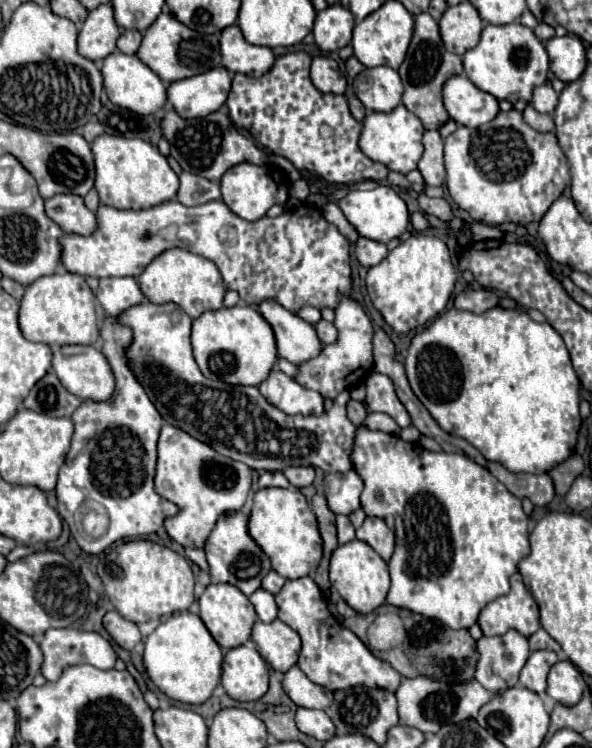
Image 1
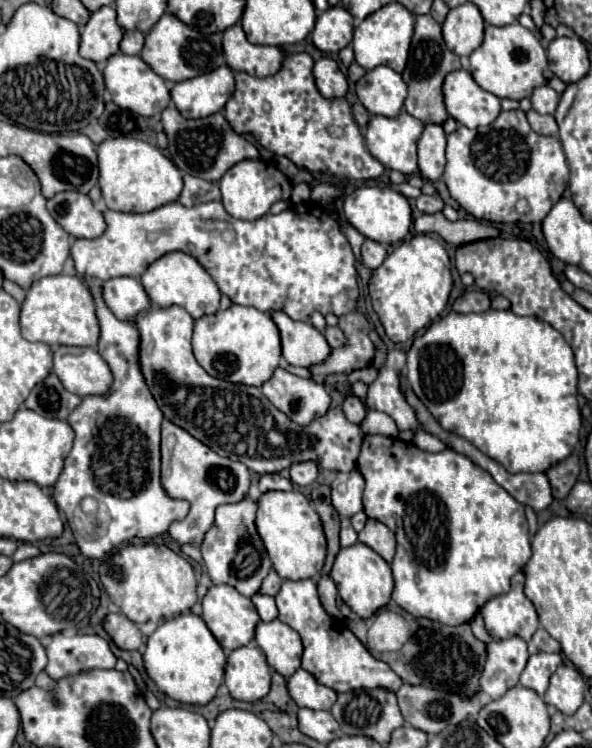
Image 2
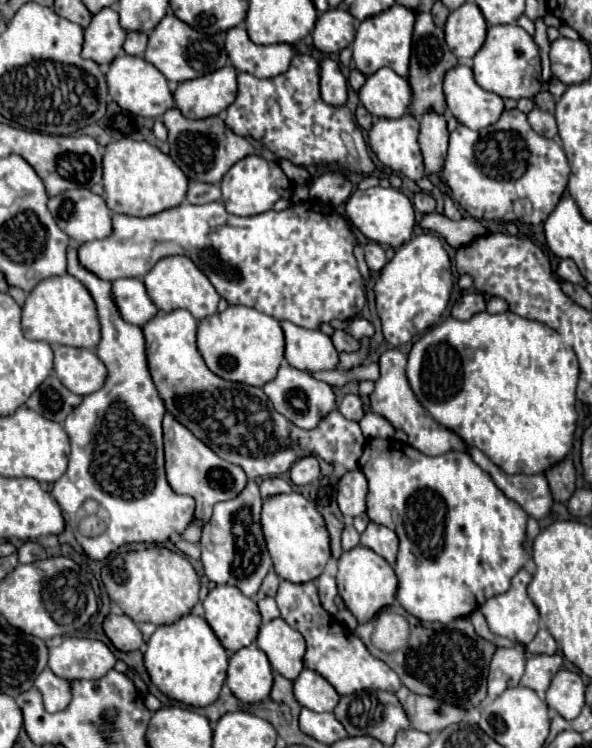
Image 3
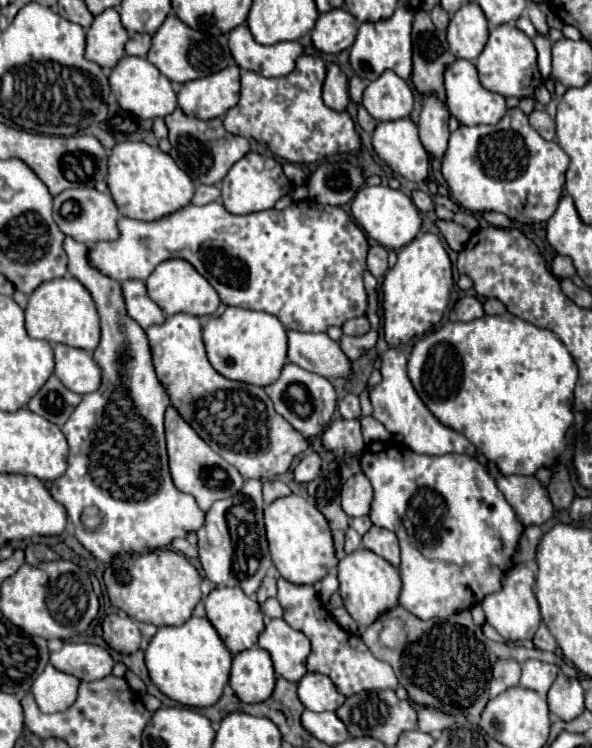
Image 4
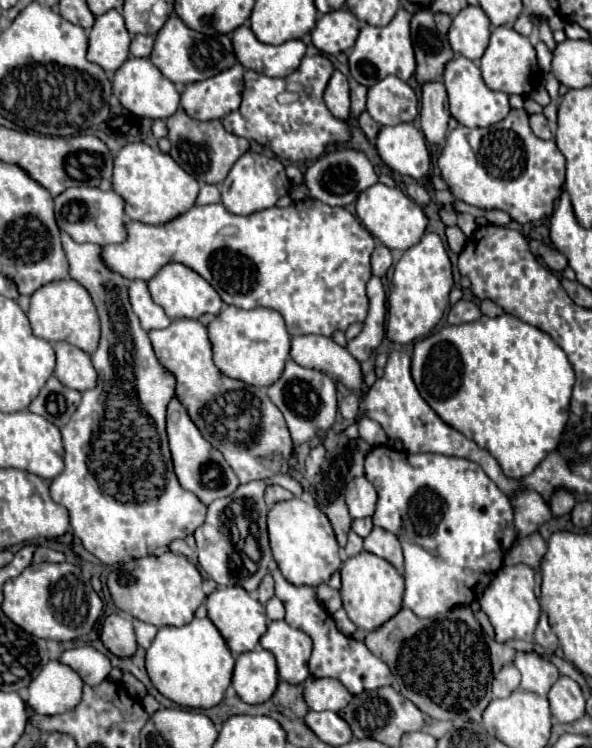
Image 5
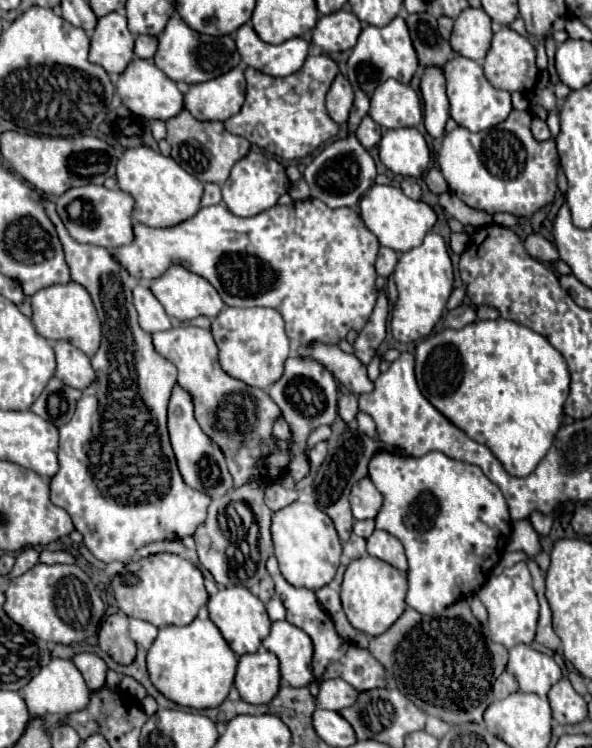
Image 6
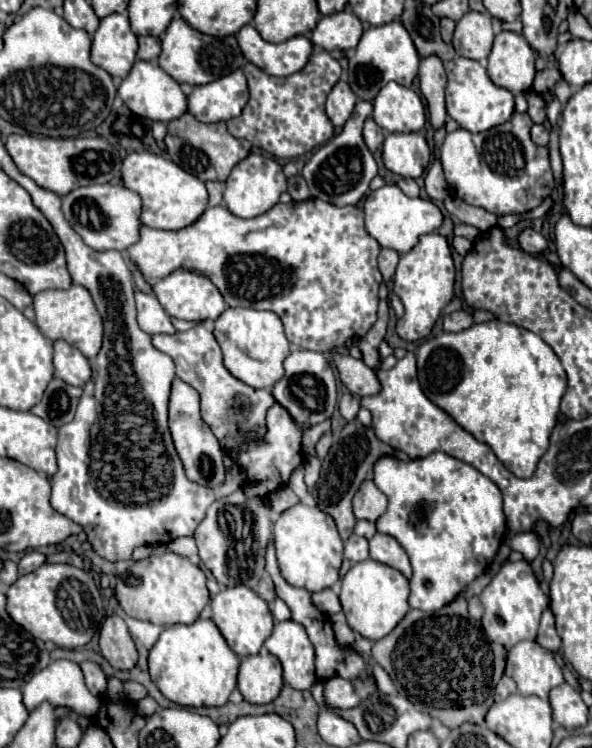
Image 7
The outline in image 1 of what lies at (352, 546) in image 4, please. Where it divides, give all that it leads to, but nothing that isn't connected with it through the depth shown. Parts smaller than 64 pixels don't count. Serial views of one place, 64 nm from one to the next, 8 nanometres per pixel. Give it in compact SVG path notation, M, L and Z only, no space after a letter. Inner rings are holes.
M338 514L338 516L336 516L336 528L338 528L338 542L340 542L340 544L346 544L346 542L354 540L354 526L352 526L352 522L348 520L348 516Z

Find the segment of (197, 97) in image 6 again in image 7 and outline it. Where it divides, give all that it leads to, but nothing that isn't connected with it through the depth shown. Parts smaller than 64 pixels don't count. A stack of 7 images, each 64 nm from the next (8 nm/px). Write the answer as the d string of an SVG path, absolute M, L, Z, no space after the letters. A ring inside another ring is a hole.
M242 70L208 82L204 86L194 86L188 96L188 112L200 122L220 122L236 118L248 102L248 86Z

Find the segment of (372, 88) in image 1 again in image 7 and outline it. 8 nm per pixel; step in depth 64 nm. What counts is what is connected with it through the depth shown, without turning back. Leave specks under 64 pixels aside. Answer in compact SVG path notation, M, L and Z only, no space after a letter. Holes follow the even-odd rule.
M388 82L374 98L372 118L386 132L416 132L426 124L420 96L396 82Z

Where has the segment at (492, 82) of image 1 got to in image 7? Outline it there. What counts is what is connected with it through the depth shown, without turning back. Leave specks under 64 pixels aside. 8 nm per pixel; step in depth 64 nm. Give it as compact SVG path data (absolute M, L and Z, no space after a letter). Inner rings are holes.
M502 30L494 38L486 70L496 86L510 92L528 92L536 74L534 50L522 34Z

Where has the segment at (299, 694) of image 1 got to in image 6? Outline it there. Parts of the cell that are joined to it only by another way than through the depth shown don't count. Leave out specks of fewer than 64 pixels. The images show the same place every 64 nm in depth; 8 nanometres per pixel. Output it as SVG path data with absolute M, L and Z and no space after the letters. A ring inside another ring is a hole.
M332 678L332 680L320 680L318 682L318 694L314 698L318 710L342 710L348 708L356 702L358 692L346 684L342 678Z

